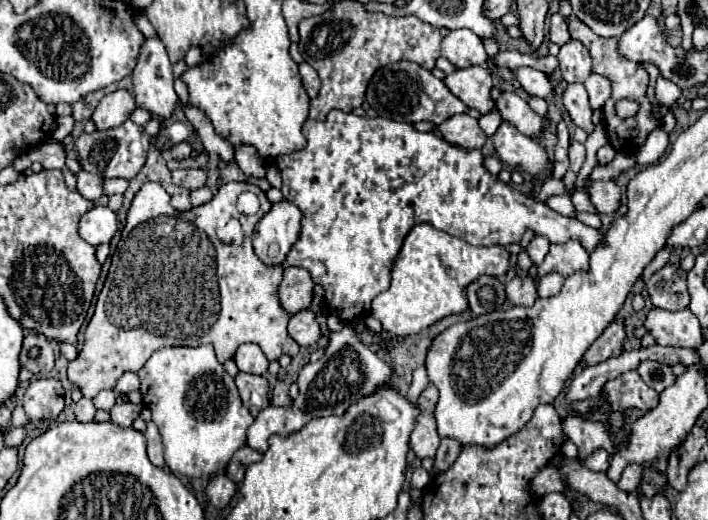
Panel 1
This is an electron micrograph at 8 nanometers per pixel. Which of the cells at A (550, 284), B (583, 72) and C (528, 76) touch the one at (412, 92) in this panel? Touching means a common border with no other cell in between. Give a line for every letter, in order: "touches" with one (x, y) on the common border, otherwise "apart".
A: apart
B: apart
C: apart

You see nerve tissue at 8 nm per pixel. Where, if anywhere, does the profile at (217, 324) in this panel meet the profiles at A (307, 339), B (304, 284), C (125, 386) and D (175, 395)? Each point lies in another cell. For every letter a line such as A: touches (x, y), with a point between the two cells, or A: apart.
A: touches (289, 334)
B: touches (277, 294)
C: touches (122, 375)
D: touches (184, 345)

